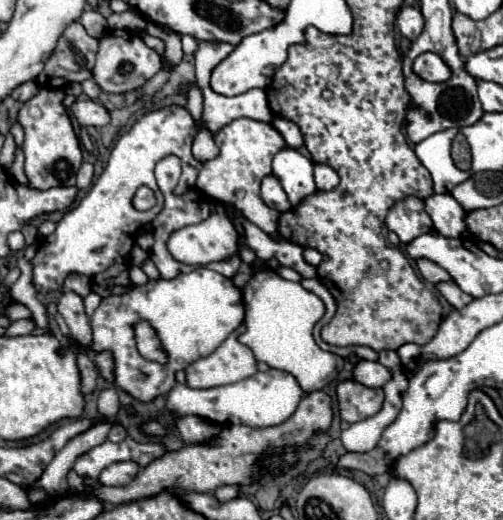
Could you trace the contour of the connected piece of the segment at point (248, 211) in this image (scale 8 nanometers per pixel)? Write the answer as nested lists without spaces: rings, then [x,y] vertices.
[[[238,118],[224,126],[216,134],[216,144],[220,148],[220,154],[214,160],[204,162],[200,174],[198,174],[198,190],[208,194],[210,198],[216,198],[220,202],[232,202],[246,220],[262,228],[266,234],[276,234],[278,230],[278,218],[280,212],[268,208],[260,198],[260,182],[264,176],[272,174],[272,158],[278,150],[286,146],[282,134],[268,122],[258,122],[250,118]]]

